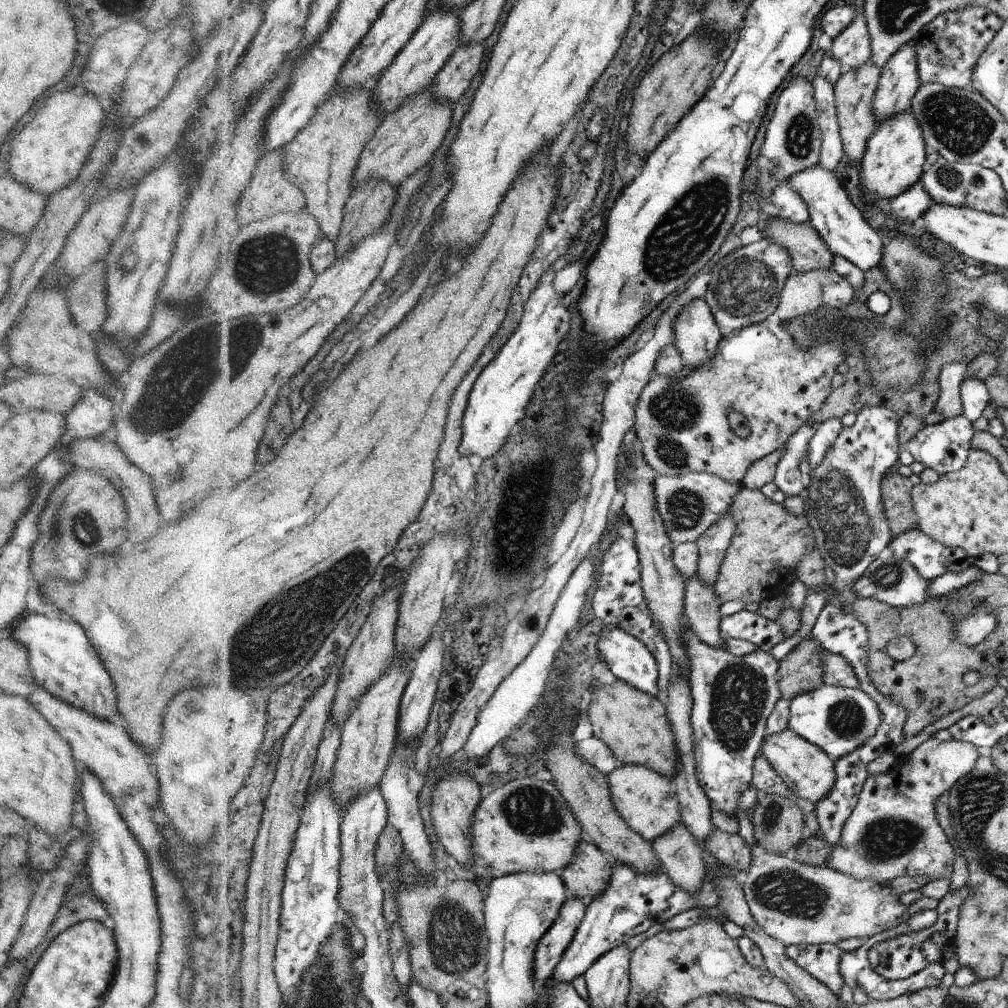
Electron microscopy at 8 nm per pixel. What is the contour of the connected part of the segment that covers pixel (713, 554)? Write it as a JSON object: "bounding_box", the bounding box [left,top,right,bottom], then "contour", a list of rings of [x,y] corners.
{"bounding_box":[697,512,735,585],"contour":[[[729,512],[708,529],[697,544],[699,562],[697,574],[707,585],[714,585],[726,550],[734,537],[735,521]]]}

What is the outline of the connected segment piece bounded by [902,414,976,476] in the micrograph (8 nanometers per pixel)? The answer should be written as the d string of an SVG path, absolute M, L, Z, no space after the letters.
M962 414L934 426L926 425L906 445L902 446L902 449L909 452L914 457L914 461L921 463L925 469L933 469L942 476L962 469L971 450L971 441L975 432L973 424Z

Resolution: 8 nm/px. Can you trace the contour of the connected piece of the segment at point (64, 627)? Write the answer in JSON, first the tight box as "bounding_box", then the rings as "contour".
{"bounding_box":[11,612,116,722],"contour":[[[30,612],[11,628],[14,628],[12,638],[22,642],[28,650],[30,670],[40,687],[45,687],[60,702],[86,710],[90,716],[104,718],[106,722],[116,714],[116,694],[110,676],[80,624],[63,616],[49,618]]]}

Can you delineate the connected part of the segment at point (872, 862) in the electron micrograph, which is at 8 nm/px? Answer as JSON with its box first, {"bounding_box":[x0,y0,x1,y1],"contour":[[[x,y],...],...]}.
{"bounding_box":[826,737,982,881],"contour":[[[933,737],[922,742],[910,755],[898,755],[895,764],[883,774],[869,775],[858,803],[843,825],[842,835],[826,867],[851,875],[854,879],[892,881],[897,877],[926,875],[929,881],[951,879],[954,850],[937,820],[936,804],[976,765],[982,751],[961,741],[937,742]]]}

